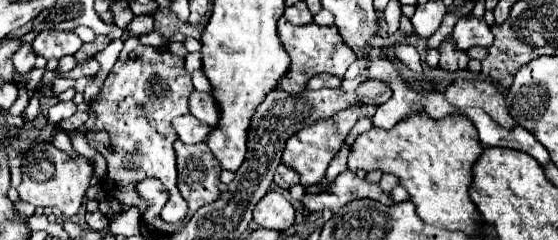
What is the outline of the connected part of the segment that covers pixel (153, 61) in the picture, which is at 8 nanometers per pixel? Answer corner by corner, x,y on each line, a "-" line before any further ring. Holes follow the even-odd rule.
131,37
125,41
125,49
119,55
119,61
111,69
105,79
105,85
99,97
89,105
89,109
97,115
87,141
95,151
99,151
107,161
107,173
103,179
103,191
109,199
117,201
123,211
137,207
139,215
145,211
145,203
137,197
135,185
145,177
157,177
165,183
169,191
166,203
166,221
177,223
182,221
188,211
186,201
181,197
177,187
176,154
173,141
177,133
171,127
173,117
187,115
187,97
193,91
191,75
183,67
183,59
173,55
171,51
157,51
155,47
141,45
139,39
-
137,51
137,59
131,61
129,53
-
95,131
107,131
111,135
111,149
93,141

